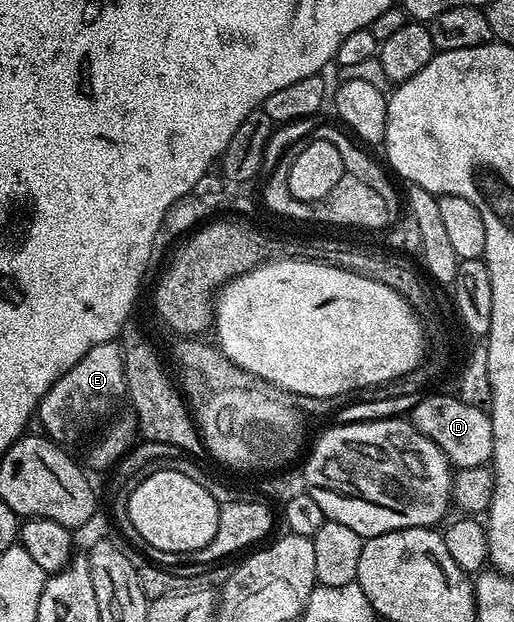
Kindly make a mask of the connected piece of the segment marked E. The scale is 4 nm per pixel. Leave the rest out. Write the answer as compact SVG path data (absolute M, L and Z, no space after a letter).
M119 342L94 345L40 399L38 418L44 426L44 435L61 445L76 443L87 431L92 431L108 415L108 410L126 395L124 385L124 358Z

